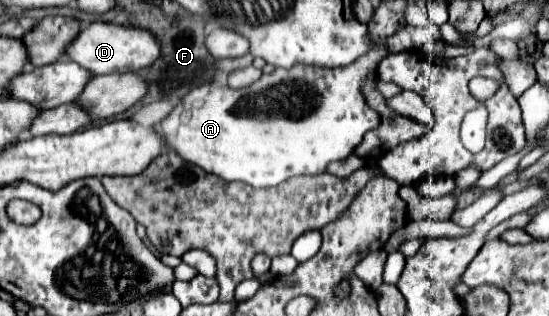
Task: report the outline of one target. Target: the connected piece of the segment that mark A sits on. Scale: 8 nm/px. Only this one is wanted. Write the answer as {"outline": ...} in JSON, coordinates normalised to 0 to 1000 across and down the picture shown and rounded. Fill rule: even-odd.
{"outline":[[[698,149],[672,161],[667,174],[656,180],[645,199],[630,212],[616,212],[605,218],[587,218],[587,212],[572,212],[572,206],[536,206],[532,218],[499,218],[495,231],[481,231],[466,263],[441,275],[441,282],[423,282],[423,275],[404,275],[397,263],[383,263],[383,269],[364,269],[357,282],[350,282],[339,307],[335,326],[324,332],[299,383],[295,383],[295,427],[302,434],[306,459],[332,491],[332,503],[357,516],[361,528],[368,528],[379,547],[390,547],[397,560],[404,560],[408,573],[444,573],[452,585],[459,585],[463,598],[485,598],[485,592],[506,592],[506,579],[517,579],[521,566],[532,560],[550,560],[550,554],[587,554],[594,547],[597,516],[605,509],[627,509],[634,503],[645,472],[659,453],[663,421],[670,421],[674,408],[692,396],[692,370],[685,351],[678,351],[656,288],[656,269],[661,269],[667,237],[678,225],[685,225],[692,193],[707,174],[707,161]]]}

